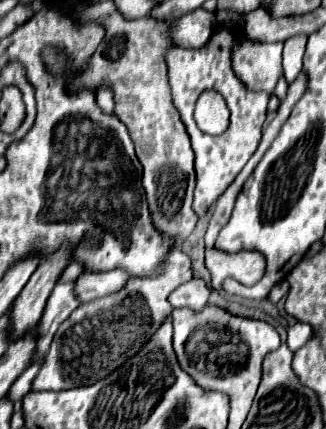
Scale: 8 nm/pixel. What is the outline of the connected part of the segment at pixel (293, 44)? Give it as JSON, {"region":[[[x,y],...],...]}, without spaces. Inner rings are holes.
{"region":[[[296,34],[284,42],[284,76],[286,76],[286,82],[292,82],[300,74],[304,46],[306,46],[304,34]]]}

